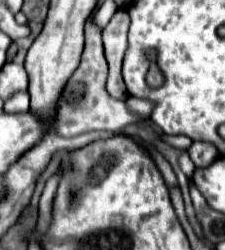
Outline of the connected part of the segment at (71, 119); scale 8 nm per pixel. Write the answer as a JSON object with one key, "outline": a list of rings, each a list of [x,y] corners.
{"outline":[[[93,16],[85,22],[85,50],[83,50],[83,62],[73,72],[73,76],[67,80],[59,102],[57,102],[57,120],[55,120],[55,132],[57,136],[71,138],[79,136],[91,130],[109,130],[109,132],[121,132],[125,126],[141,122],[143,118],[131,112],[125,104],[125,100],[115,100],[109,96],[107,88],[107,60],[103,56],[103,44],[101,44],[101,28],[93,22]]]}

